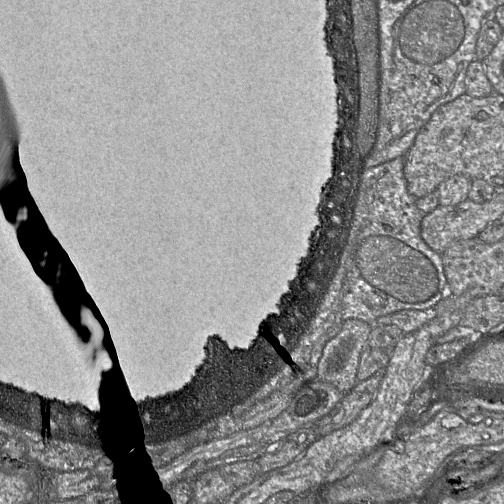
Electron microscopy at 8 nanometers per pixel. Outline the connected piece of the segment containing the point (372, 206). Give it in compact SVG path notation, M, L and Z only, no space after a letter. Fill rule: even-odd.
M405 155L363 171L350 235L339 268L286 365L249 398L254 401L254 405L275 391L294 392L296 395L303 385L316 379L326 343L339 333L346 320L359 319L375 325L380 317L401 310L434 309L447 295L442 254L433 251L421 237L421 221L426 214L416 206L417 198L408 192L404 176L404 158Z

